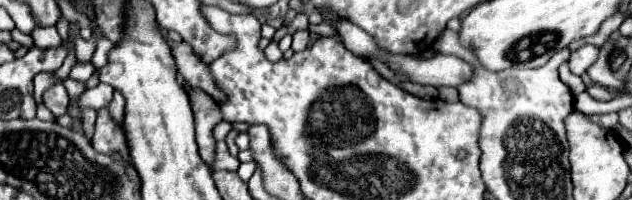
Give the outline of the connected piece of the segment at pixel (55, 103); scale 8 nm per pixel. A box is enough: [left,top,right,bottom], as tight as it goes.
[43,83,69,115]

